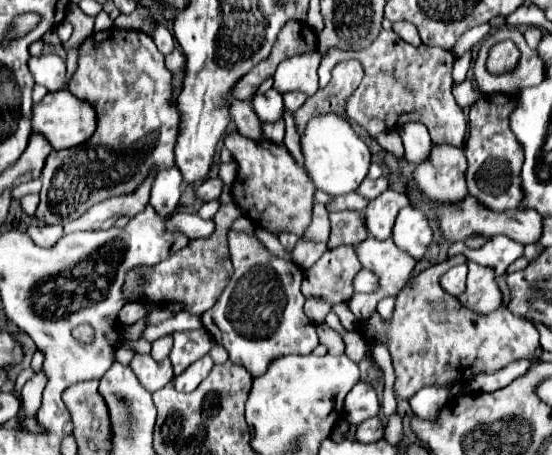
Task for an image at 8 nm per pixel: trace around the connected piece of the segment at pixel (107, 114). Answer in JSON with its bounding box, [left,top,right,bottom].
[34,28,178,224]

